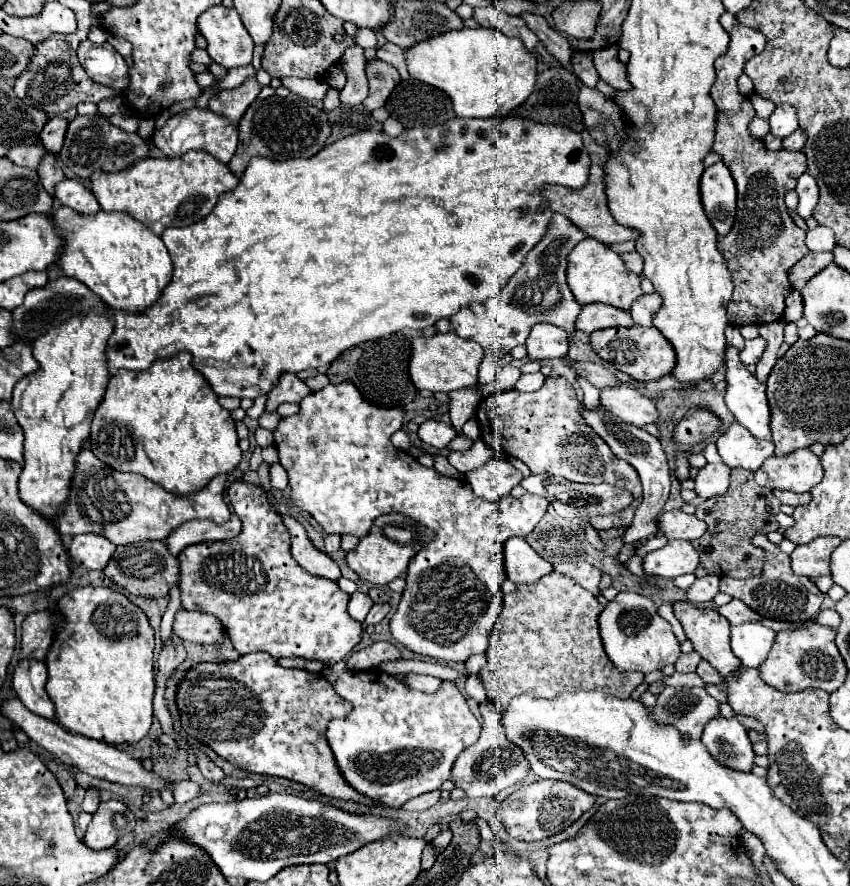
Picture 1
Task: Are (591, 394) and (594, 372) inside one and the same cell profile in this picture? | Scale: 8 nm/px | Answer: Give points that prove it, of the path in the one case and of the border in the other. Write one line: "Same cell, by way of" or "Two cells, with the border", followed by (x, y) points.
Two cells, with the border (577, 376), (587, 379), (588, 381), (590, 381), (590, 383), (592, 383), (592, 385), (595, 385), (599, 390), (601, 390)

